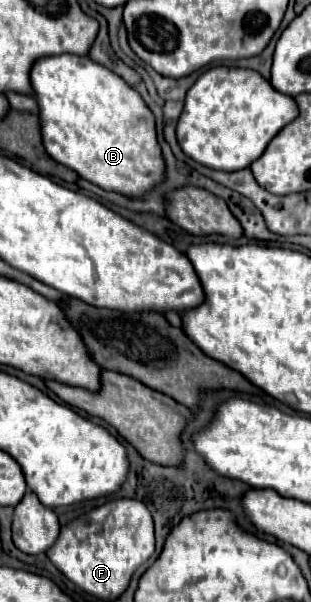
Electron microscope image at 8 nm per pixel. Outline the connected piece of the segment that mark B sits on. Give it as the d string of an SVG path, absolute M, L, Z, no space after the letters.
M43 56L37 58L31 66L31 86L33 98L39 106L43 146L55 162L75 170L81 178L97 184L103 190L119 192L125 196L141 196L151 186L163 180L165 164L161 148L157 144L153 114L145 106L141 96L131 86L127 86L117 74L87 56Z

